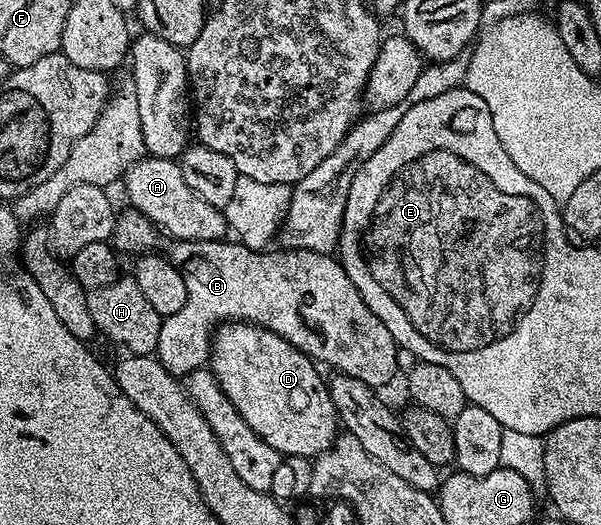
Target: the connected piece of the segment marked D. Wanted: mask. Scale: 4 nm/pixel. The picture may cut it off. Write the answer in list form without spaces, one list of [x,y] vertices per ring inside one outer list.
[[[251,322],[222,323],[211,339],[209,369],[217,376],[217,384],[221,384],[225,396],[233,400],[233,408],[241,412],[241,420],[245,420],[245,424],[249,424],[249,428],[253,428],[253,432],[257,432],[259,438],[280,456],[314,459],[334,444],[337,415],[327,382],[319,375],[320,367],[273,331],[264,326],[254,326]]]

